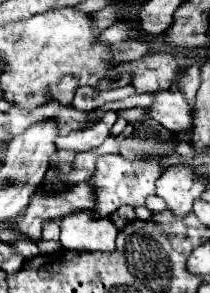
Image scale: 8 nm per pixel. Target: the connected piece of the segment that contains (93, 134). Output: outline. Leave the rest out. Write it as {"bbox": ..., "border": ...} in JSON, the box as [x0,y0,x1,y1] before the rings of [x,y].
{"bbox":[57,112,117,152],"border":[[[105,112],[105,116],[93,126],[93,128],[87,128],[87,130],[79,130],[79,132],[73,132],[69,136],[59,136],[57,140],[57,148],[75,148],[77,152],[83,152],[83,150],[91,150],[91,148],[97,148],[105,142],[105,138],[109,136],[111,132],[111,126],[115,124],[117,120],[117,112]]]}

